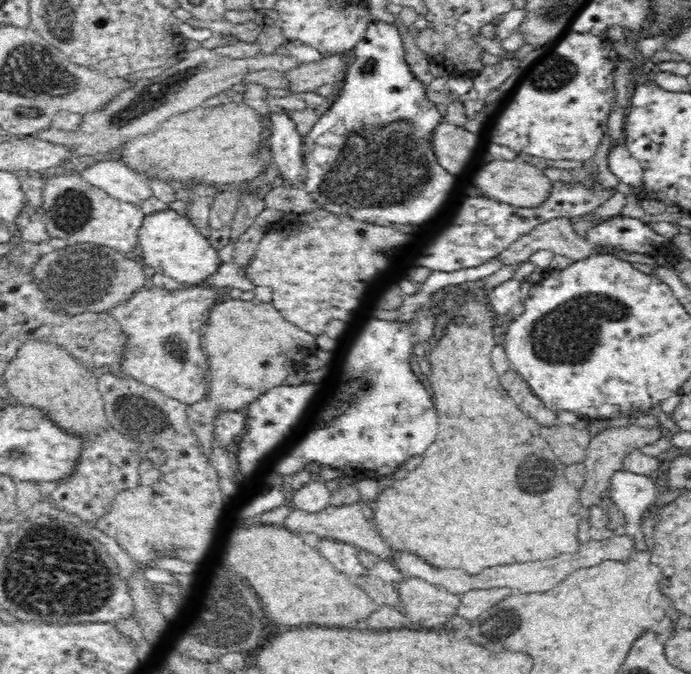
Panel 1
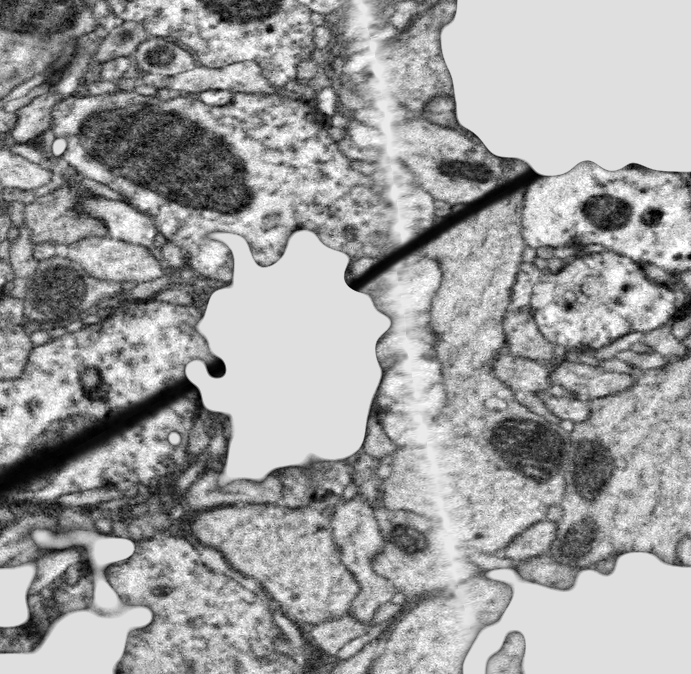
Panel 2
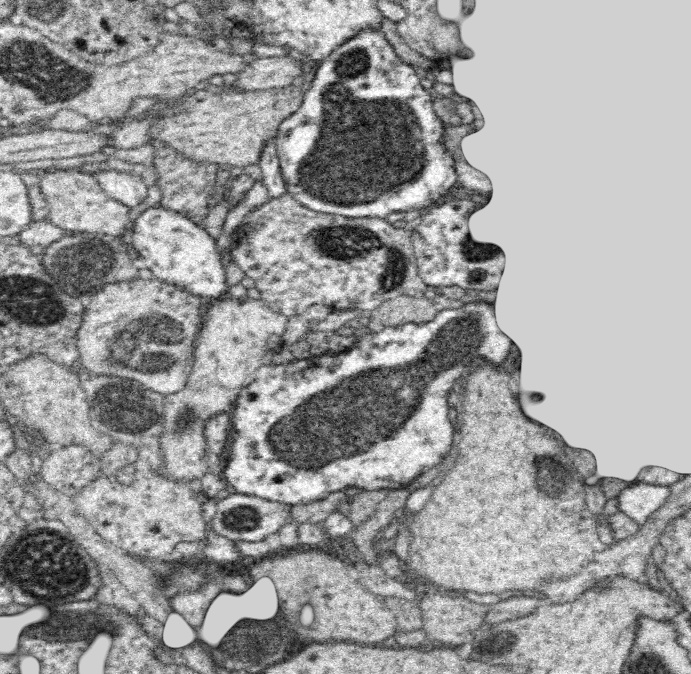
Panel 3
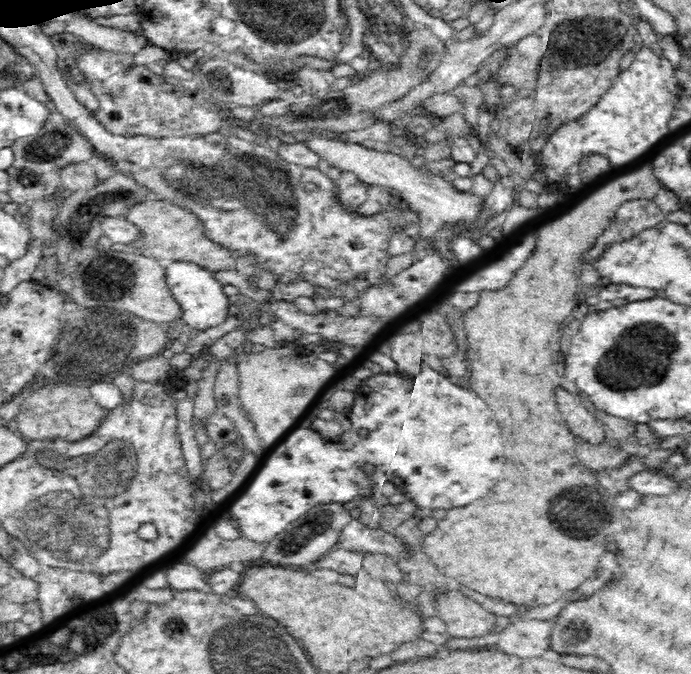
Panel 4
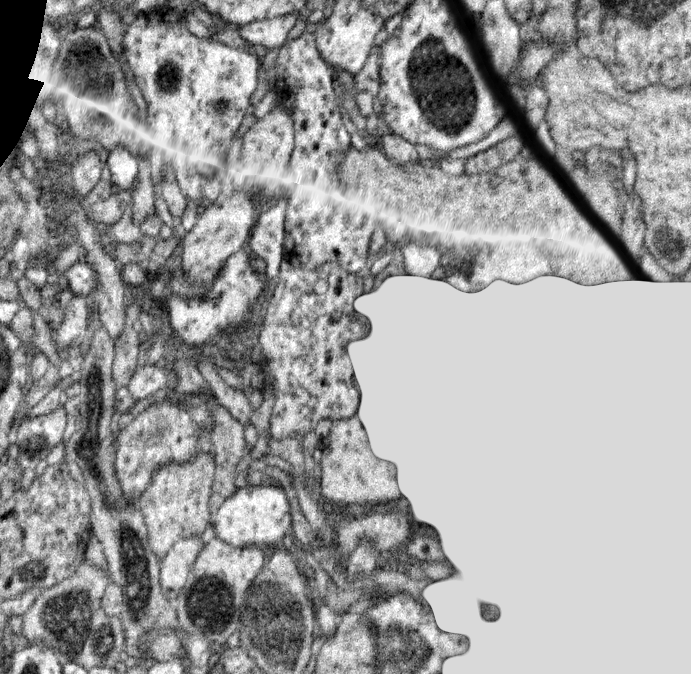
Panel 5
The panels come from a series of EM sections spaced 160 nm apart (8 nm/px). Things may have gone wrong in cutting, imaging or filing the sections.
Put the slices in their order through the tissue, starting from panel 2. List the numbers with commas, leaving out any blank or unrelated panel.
2, 4, 5, 1, 3

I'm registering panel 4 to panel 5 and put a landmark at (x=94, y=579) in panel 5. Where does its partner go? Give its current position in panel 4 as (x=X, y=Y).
(x=104, y=157)

